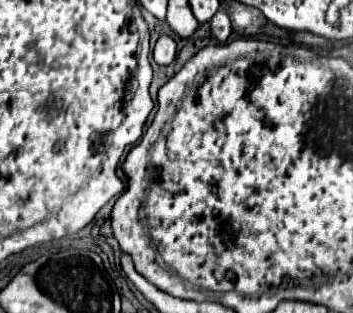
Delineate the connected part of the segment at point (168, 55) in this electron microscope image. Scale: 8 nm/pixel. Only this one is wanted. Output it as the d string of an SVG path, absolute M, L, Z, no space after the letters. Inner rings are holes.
M163 35L159 37L157 45L155 45L155 51L153 51L153 57L155 57L155 63L157 65L171 65L173 59L175 59L175 53L177 53L177 45L171 37Z

